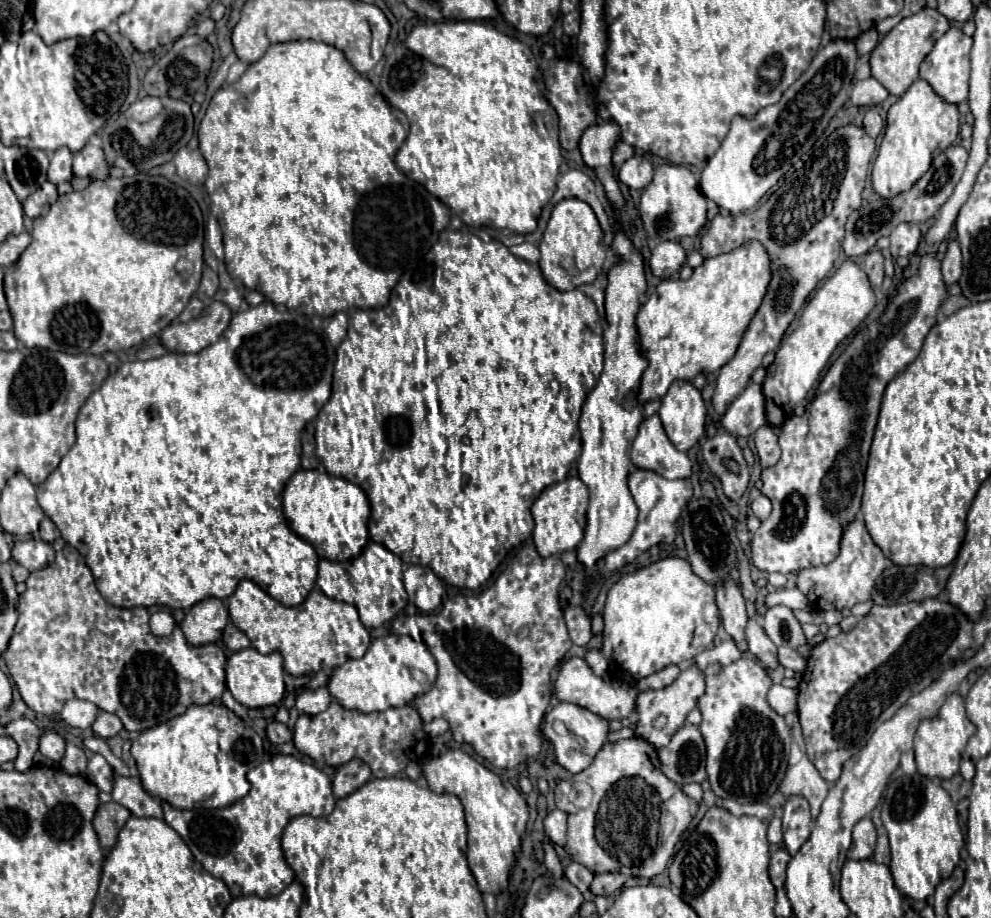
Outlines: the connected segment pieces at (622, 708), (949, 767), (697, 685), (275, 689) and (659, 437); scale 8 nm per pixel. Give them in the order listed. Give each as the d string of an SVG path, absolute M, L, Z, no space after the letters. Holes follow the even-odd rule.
M569 658L561 664L559 676L555 680L555 696L561 702L573 702L577 706L583 706L591 710L593 714L605 718L605 720L623 720L629 718L633 708L633 686L615 678L599 678L593 674L589 664L583 658Z
M951 694L935 718L923 720L915 734L915 762L917 772L927 778L941 778L947 780L959 772L961 752L967 740L975 734L975 726L969 722L963 706L963 698L959 694Z
M691 664L687 670L683 670L679 674L679 678L661 688L661 690L647 690L647 692L641 692L637 696L637 714L639 714L639 720L637 720L637 728L635 728L635 734L645 738L649 744L653 744L655 748L663 748L669 744L669 738L685 724L685 718L691 710L697 708L697 700L701 698L701 694L705 692L705 676L703 676L703 670L697 666L697 664ZM655 716L667 716L667 726L663 728L653 728L651 722Z
M255 648L239 650L227 660L227 688L237 702L247 708L265 708L279 704L285 696L285 682L283 682L283 658L281 654L259 654Z
M653 414L641 422L639 434L633 442L631 460L637 468L653 470L669 480L691 476L691 462L687 454L669 442L659 414Z

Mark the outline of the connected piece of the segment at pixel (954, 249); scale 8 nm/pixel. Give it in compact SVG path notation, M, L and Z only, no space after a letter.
M957 238L949 240L941 268L943 268L943 278L945 278L947 286L951 286L953 282L959 280L959 276L961 276L961 246L959 246Z

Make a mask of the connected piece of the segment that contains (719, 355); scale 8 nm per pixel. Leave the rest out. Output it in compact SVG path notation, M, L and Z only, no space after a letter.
M753 240L753 242L741 244L731 252L705 258L703 264L693 270L693 276L689 280L669 278L659 282L655 292L647 298L647 302L641 306L637 314L641 350L649 360L649 366L643 372L643 380L641 380L641 392L639 392L641 404L647 400L663 398L673 380L693 380L701 370L703 374L715 372L735 356L751 318L755 316L755 312L763 302L763 296L771 278L769 266L771 266L771 258L769 254L765 254L765 246Z

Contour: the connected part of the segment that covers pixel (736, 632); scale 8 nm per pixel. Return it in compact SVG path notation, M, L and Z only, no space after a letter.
M723 582L717 586L717 606L721 610L721 620L725 626L725 632L735 640L737 648L741 652L747 652L745 642L745 626L747 626L747 612L745 612L745 600L741 596L741 590L733 582Z

